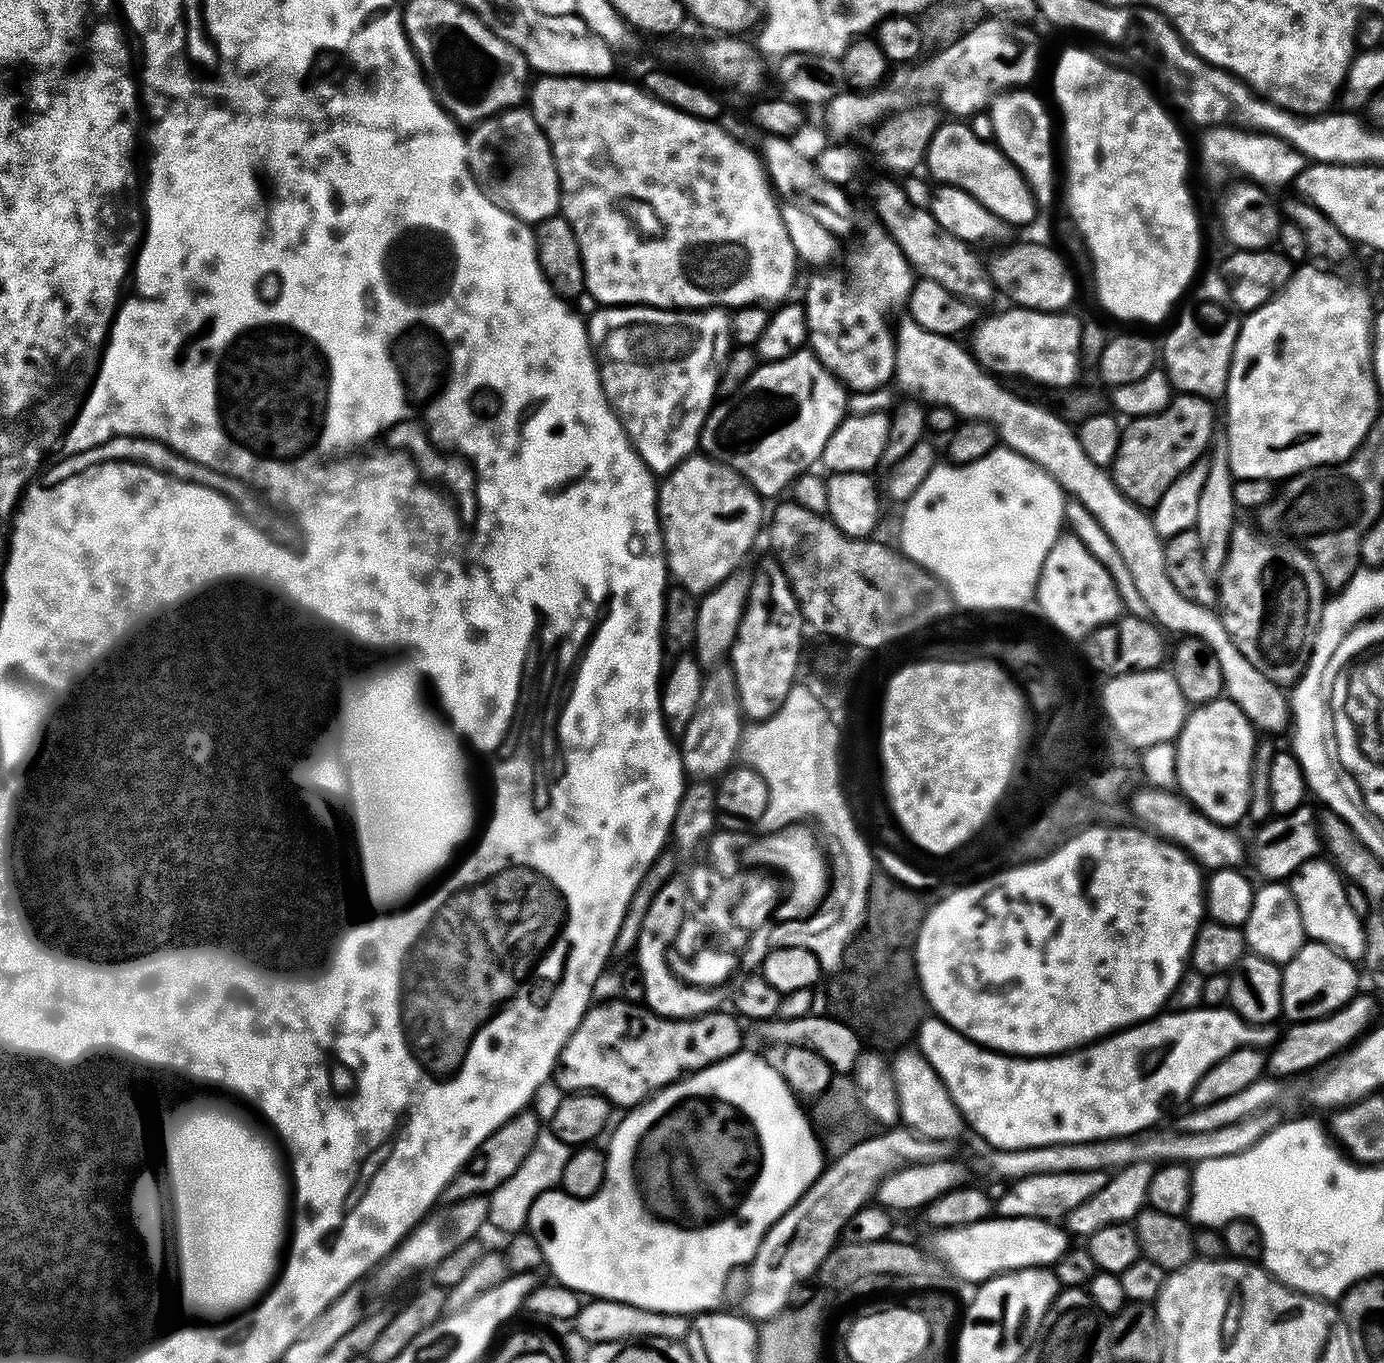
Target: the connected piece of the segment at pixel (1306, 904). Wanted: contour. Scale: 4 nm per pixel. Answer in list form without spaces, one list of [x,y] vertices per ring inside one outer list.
[[[1313,858],[1301,865],[1290,878],[1290,887],[1298,902],[1305,935],[1317,943],[1327,943],[1349,960],[1363,959],[1366,931],[1363,919],[1352,910],[1346,886],[1339,871],[1329,862]]]

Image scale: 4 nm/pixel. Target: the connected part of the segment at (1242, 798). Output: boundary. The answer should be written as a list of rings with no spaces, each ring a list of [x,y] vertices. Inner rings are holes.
[[[1221,698],[1205,704],[1195,705],[1187,713],[1175,745],[1175,783],[1189,804],[1197,812],[1209,816],[1216,824],[1236,826],[1240,819],[1248,816],[1252,796],[1253,761],[1258,747],[1257,729],[1253,728],[1246,714],[1238,710],[1233,700]]]

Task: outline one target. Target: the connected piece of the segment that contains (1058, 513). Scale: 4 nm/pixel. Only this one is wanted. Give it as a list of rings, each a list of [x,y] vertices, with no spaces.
[[[1003,446],[969,464],[947,467],[937,466],[926,474],[926,482],[922,482],[903,505],[901,553],[924,572],[933,572],[957,605],[980,604],[980,608],[996,608],[996,604],[1016,604],[1023,609],[1027,600],[1035,597],[1042,562],[1046,562],[1050,546],[1054,546],[1065,527],[1064,489],[1046,470],[1013,448]]]

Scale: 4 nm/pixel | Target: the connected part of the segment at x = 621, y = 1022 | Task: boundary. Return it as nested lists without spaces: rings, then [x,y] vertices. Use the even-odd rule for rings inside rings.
[[[623,998],[612,1000],[609,1004],[593,1003],[560,1051],[559,1061],[554,1069],[554,1080],[568,1094],[599,1094],[613,1105],[635,1106],[647,1100],[650,1094],[667,1088],[669,1084],[741,1051],[741,1021],[731,1011],[724,1011],[708,1012],[705,1016],[694,1016],[690,1020],[670,1020],[667,1016],[656,1015],[647,1006]]]

